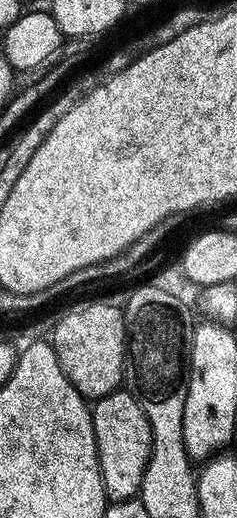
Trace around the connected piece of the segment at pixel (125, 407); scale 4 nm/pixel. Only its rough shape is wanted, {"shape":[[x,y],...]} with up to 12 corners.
{"shape":[[121,387],[90,412],[105,498],[139,497],[146,411]]}

